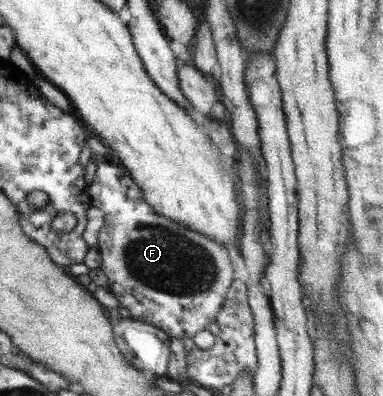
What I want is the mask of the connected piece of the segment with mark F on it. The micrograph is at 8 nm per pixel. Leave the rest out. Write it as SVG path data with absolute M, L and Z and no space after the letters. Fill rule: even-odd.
M114 161L109 163L97 163L95 177L88 184L90 205L103 211L97 248L100 255L98 268L106 277L105 288L129 311L131 318L152 325L171 338L191 338L199 331L207 330L207 325L216 321L216 315L225 302L227 288L234 280L228 249L202 233L157 215L143 199L142 191L126 169Z

